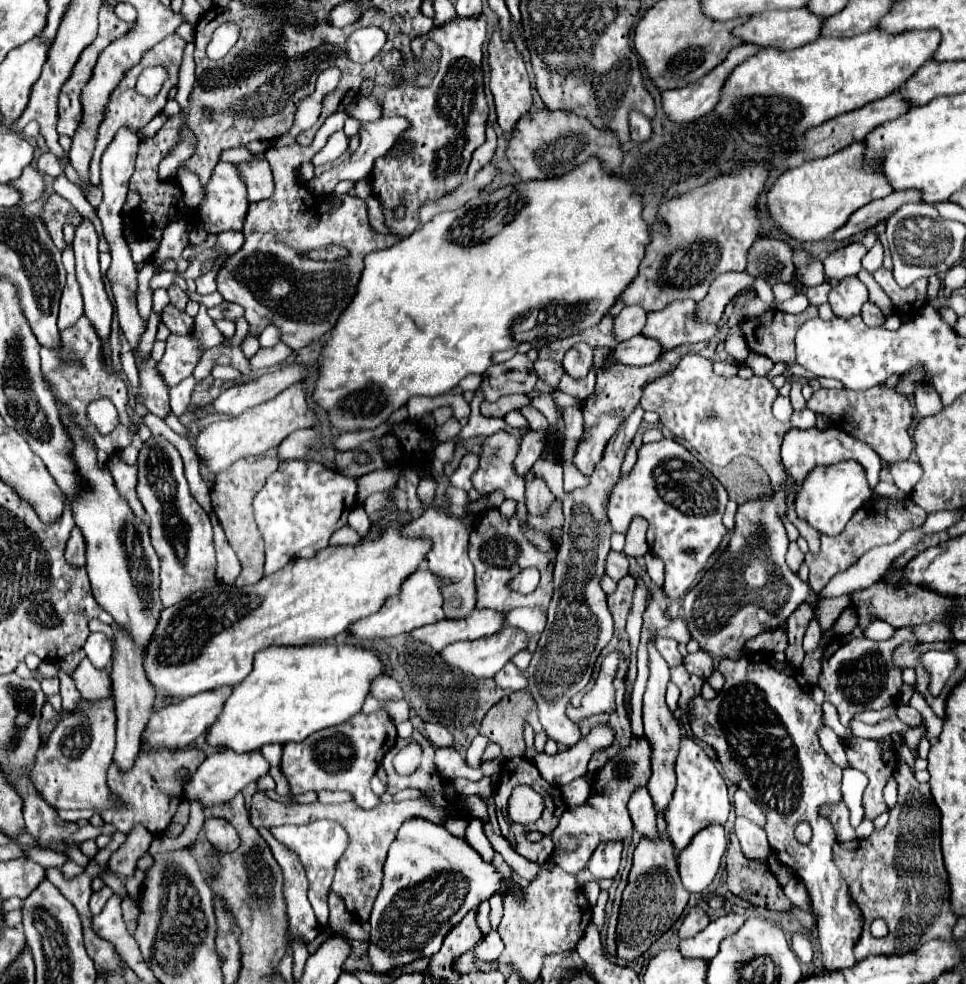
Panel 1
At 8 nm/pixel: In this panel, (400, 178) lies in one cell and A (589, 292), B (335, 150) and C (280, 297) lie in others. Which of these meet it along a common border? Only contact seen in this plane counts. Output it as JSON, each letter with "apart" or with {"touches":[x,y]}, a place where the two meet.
{"A":{"touches":[412,232]},"B":"apart","C":{"touches":[394,235]}}

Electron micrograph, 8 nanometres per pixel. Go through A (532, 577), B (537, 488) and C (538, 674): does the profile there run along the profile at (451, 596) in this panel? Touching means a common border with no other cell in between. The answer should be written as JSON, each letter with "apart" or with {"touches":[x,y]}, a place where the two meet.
{"A":"apart","B":"apart","C":"apart"}

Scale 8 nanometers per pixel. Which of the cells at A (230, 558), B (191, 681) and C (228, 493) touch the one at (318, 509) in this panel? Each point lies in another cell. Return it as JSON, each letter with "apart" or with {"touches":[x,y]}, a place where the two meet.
{"A":"apart","B":{"touches":[291,561]},"C":{"touches":[255,519]}}

